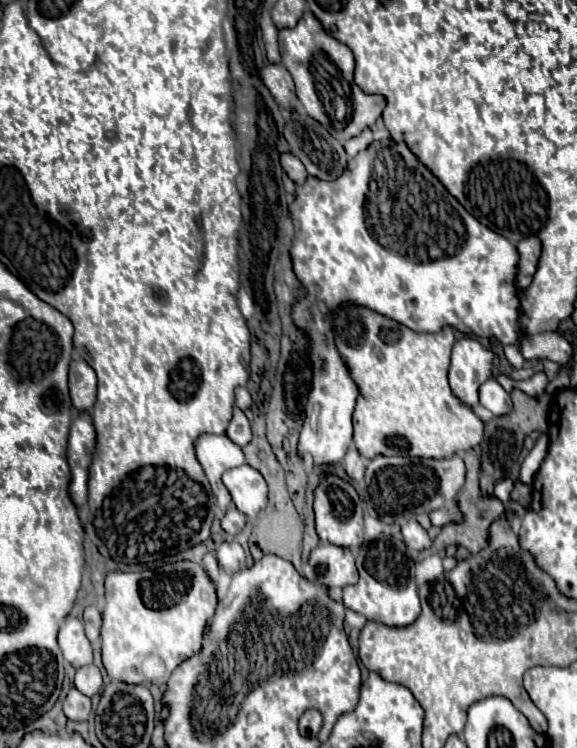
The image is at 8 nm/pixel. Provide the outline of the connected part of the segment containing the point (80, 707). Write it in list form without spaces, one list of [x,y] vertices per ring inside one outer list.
[[[70,689],[64,701],[64,715],[70,721],[86,721],[90,715],[90,699],[78,689]]]

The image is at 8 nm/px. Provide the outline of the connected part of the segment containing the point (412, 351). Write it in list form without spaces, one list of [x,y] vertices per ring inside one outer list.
[[[344,305],[336,311],[334,329],[338,351],[346,357],[350,375],[360,389],[354,409],[354,443],[362,457],[374,459],[376,455],[410,455],[444,459],[452,457],[456,451],[474,449],[482,441],[484,423],[472,407],[452,393],[448,385],[450,351],[456,341],[452,327],[444,327],[438,333],[416,333],[370,309]]]

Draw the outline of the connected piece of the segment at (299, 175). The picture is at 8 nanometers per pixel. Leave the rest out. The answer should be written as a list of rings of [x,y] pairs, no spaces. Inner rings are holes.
[[[280,153],[280,165],[288,173],[288,177],[294,179],[294,183],[302,183],[308,175],[302,161],[298,157],[294,157],[292,153]]]

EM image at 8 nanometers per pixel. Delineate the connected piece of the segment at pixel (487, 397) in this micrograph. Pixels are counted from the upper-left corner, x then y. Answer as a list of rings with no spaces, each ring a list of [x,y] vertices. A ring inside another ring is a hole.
[[[488,379],[480,387],[480,403],[490,409],[494,415],[506,415],[510,411],[510,395],[496,379]]]

